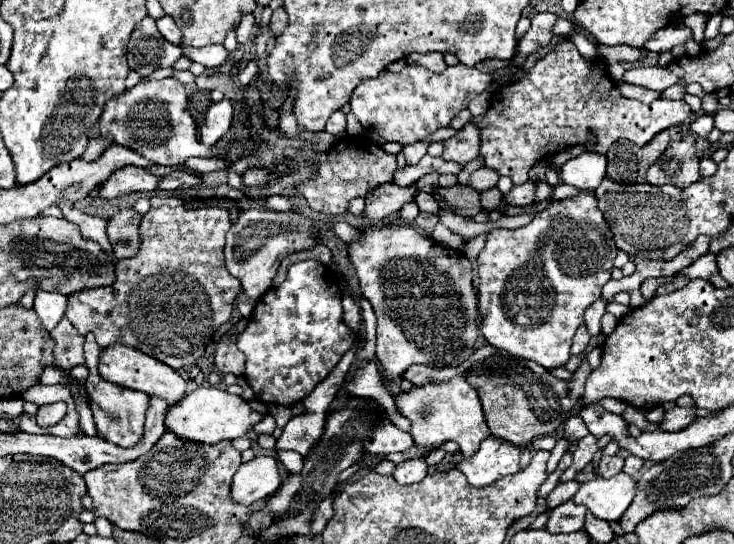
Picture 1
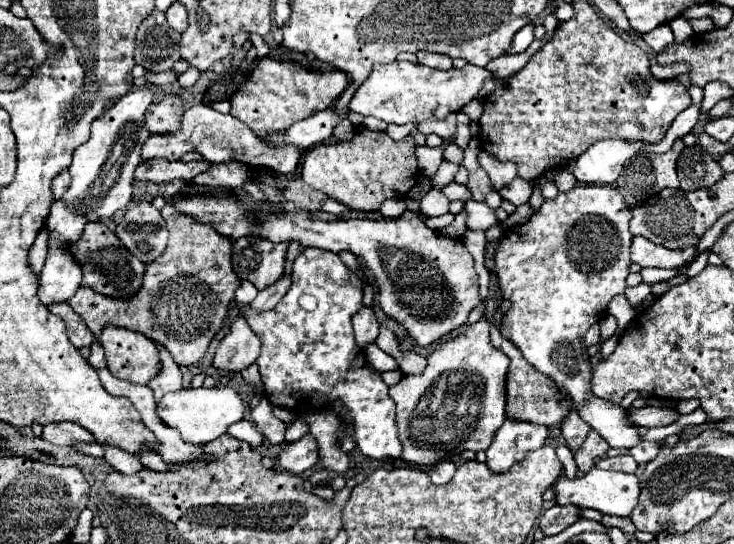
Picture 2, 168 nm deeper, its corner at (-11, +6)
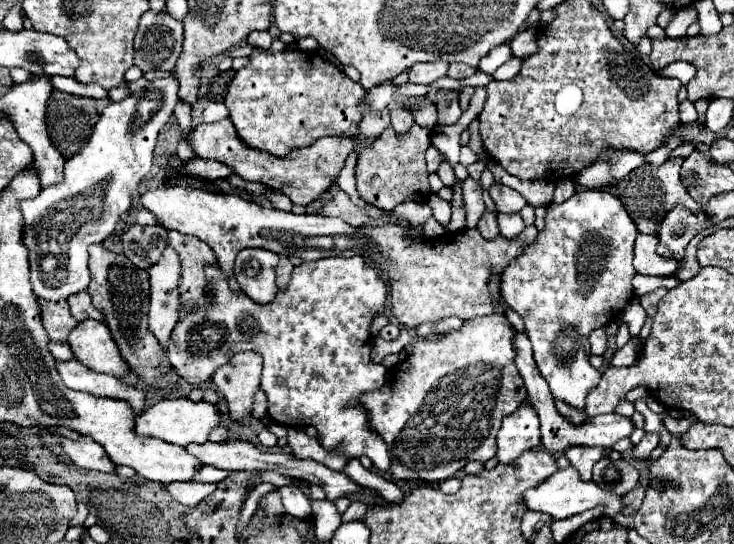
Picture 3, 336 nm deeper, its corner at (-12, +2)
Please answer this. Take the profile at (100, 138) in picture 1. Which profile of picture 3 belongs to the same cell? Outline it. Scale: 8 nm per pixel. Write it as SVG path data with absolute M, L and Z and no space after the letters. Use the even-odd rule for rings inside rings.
M172 74L148 82L144 90L134 92L122 101L108 104L102 110L88 144L82 148L82 152L72 156L64 164L62 182L42 188L36 198L22 200L18 204L24 222L22 242L28 248L28 258L30 258L32 290L38 298L56 302L56 300L66 300L70 294L88 288L90 282L88 246L102 244L114 232L114 226L120 220L120 216L130 208L134 190L152 168L152 152L156 146L156 138L160 130L168 124L170 116L174 114L176 102L178 102L178 78Z

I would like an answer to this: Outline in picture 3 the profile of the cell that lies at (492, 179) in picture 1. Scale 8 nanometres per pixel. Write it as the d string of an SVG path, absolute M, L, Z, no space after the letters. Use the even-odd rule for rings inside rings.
M468 178L462 182L462 194L464 194L464 212L466 212L466 228L476 228L480 214L486 210L482 202L480 186Z

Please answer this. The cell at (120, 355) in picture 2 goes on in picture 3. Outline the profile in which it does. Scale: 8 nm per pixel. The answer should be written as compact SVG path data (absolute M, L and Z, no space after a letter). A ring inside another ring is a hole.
M98 320L78 322L78 326L74 326L74 330L68 336L68 346L74 354L74 360L78 360L80 364L94 372L112 374L116 378L130 374L104 322Z

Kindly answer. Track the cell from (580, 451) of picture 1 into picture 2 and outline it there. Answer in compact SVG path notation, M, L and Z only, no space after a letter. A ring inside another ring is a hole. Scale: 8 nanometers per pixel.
M595 430L589 432L587 440L583 442L583 446L579 448L579 452L575 454L575 462L577 462L577 468L581 472L587 472L593 468L593 460L595 458L601 458L605 452L609 450L609 444L601 438L601 434L597 434Z

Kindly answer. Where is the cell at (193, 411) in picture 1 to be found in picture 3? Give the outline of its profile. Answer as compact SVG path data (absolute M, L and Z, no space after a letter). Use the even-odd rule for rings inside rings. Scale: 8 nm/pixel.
M162 398L154 404L150 404L142 414L134 420L134 432L138 436L152 436L160 438L164 442L172 442L178 446L188 446L192 442L202 444L208 440L208 434L212 428L220 424L220 412L216 406L208 402L192 402L188 398Z

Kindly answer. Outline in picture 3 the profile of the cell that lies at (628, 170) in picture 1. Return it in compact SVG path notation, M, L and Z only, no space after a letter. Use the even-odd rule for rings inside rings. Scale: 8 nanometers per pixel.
M674 158L674 160L666 160L662 166L652 166L652 164L642 164L636 170L632 170L616 188L616 196L620 198L620 202L624 204L626 212L630 214L630 218L634 220L638 232L642 234L658 234L660 222L664 220L664 214L668 214L674 206L682 204L694 212L700 212L700 206L696 206L696 202L692 202L692 198L688 198L688 192L684 190L682 182L680 182L680 166L682 166L682 158Z

